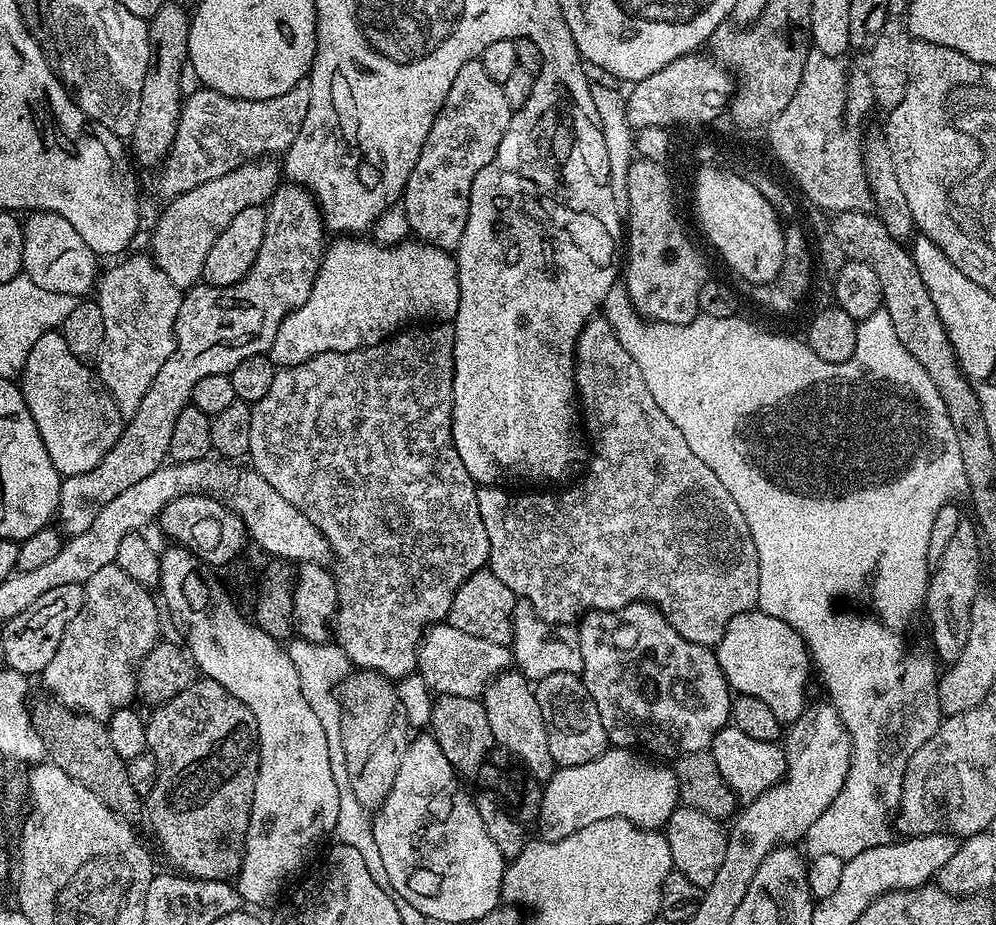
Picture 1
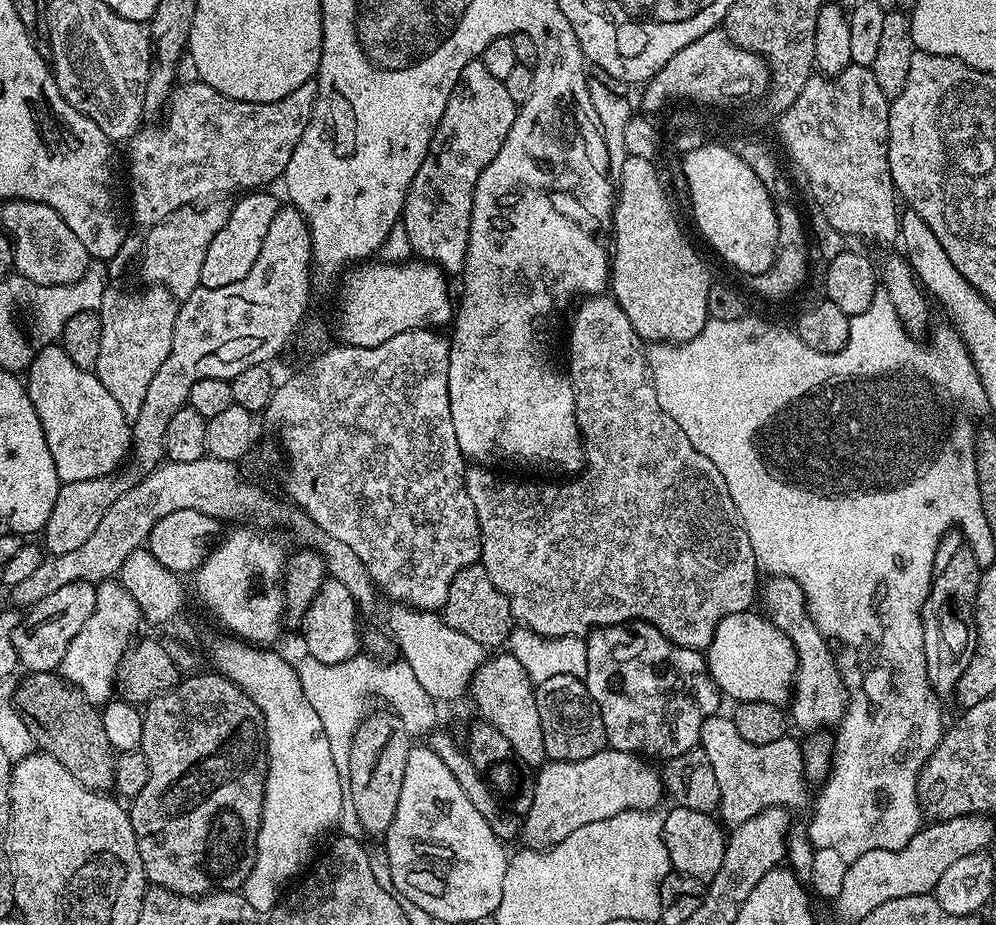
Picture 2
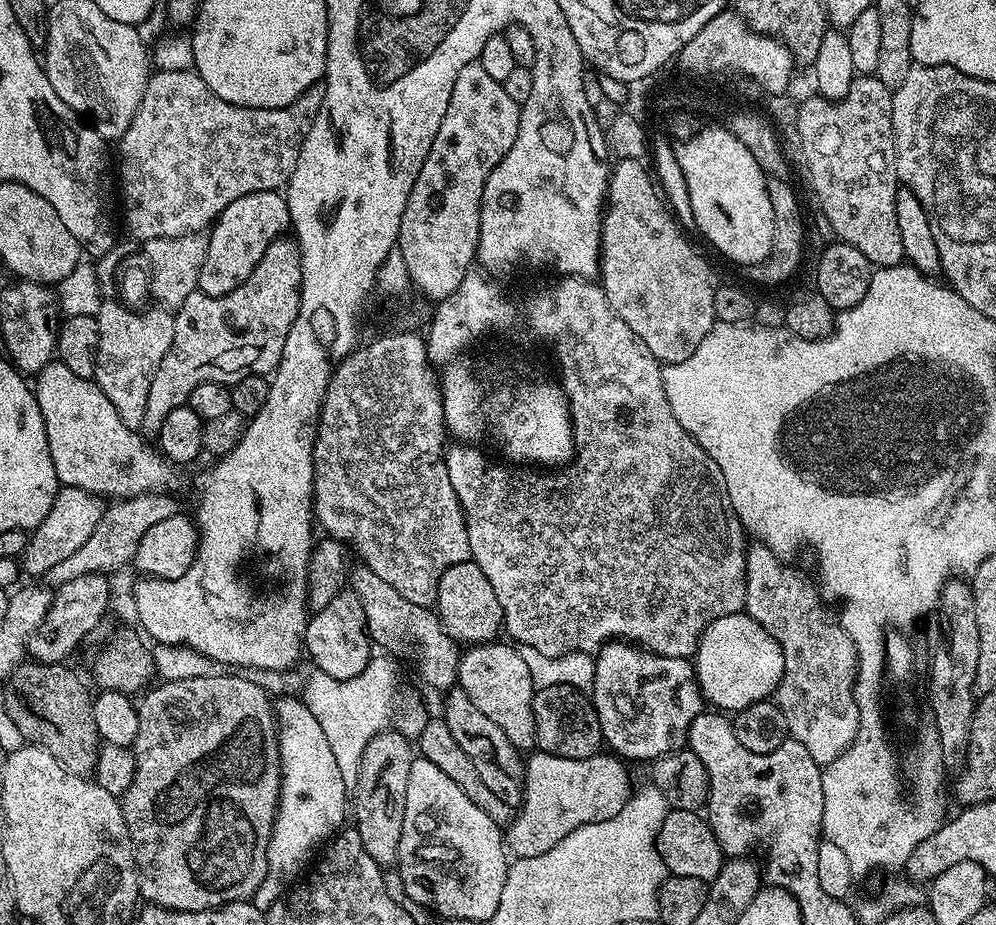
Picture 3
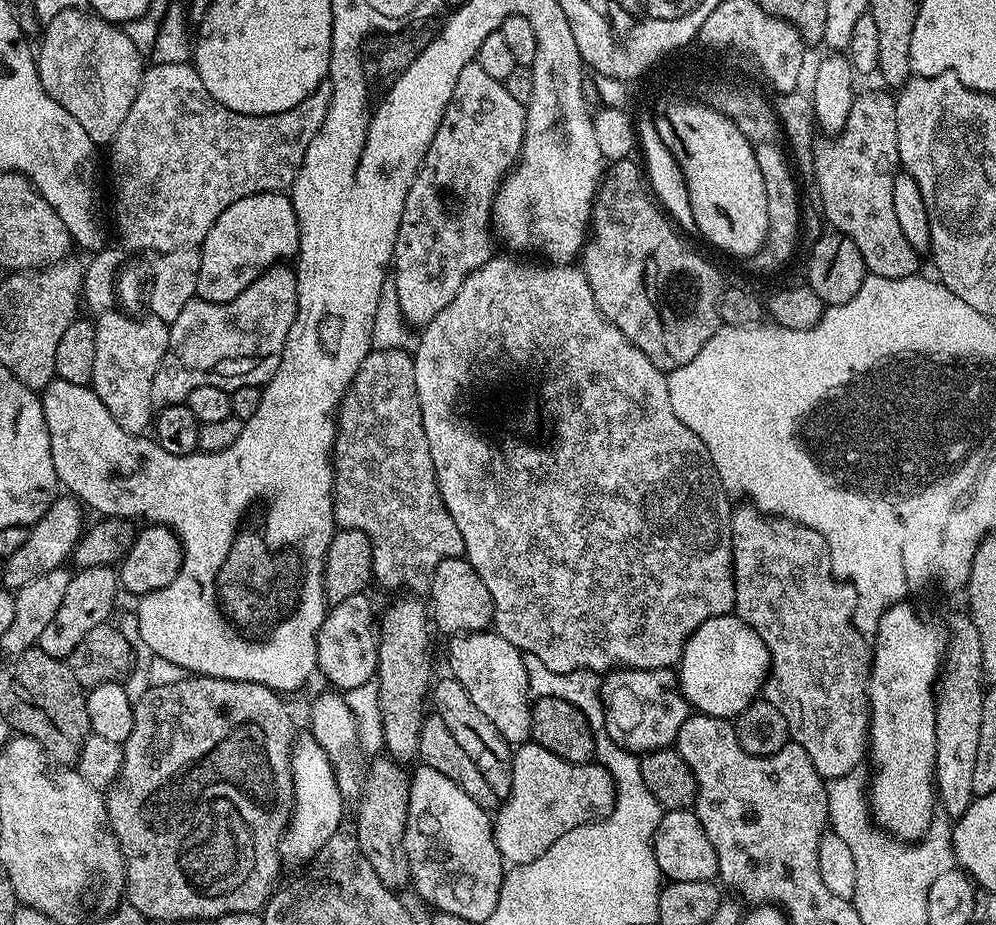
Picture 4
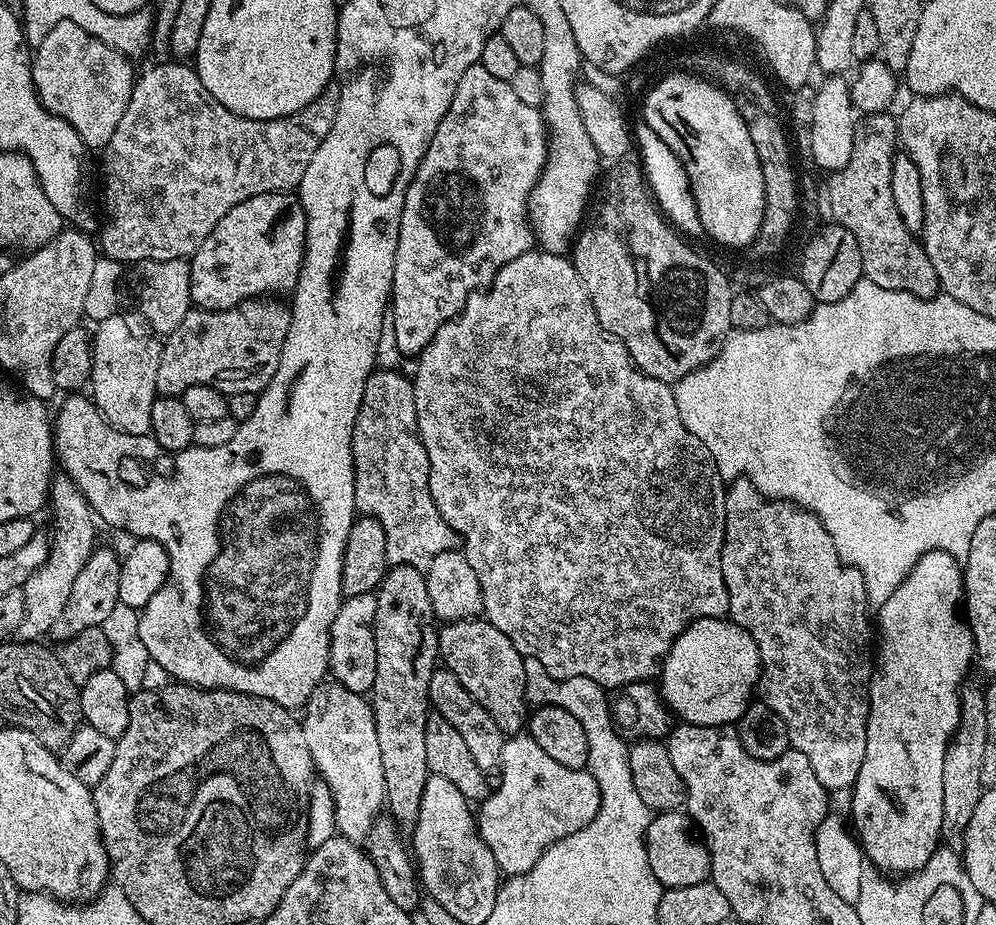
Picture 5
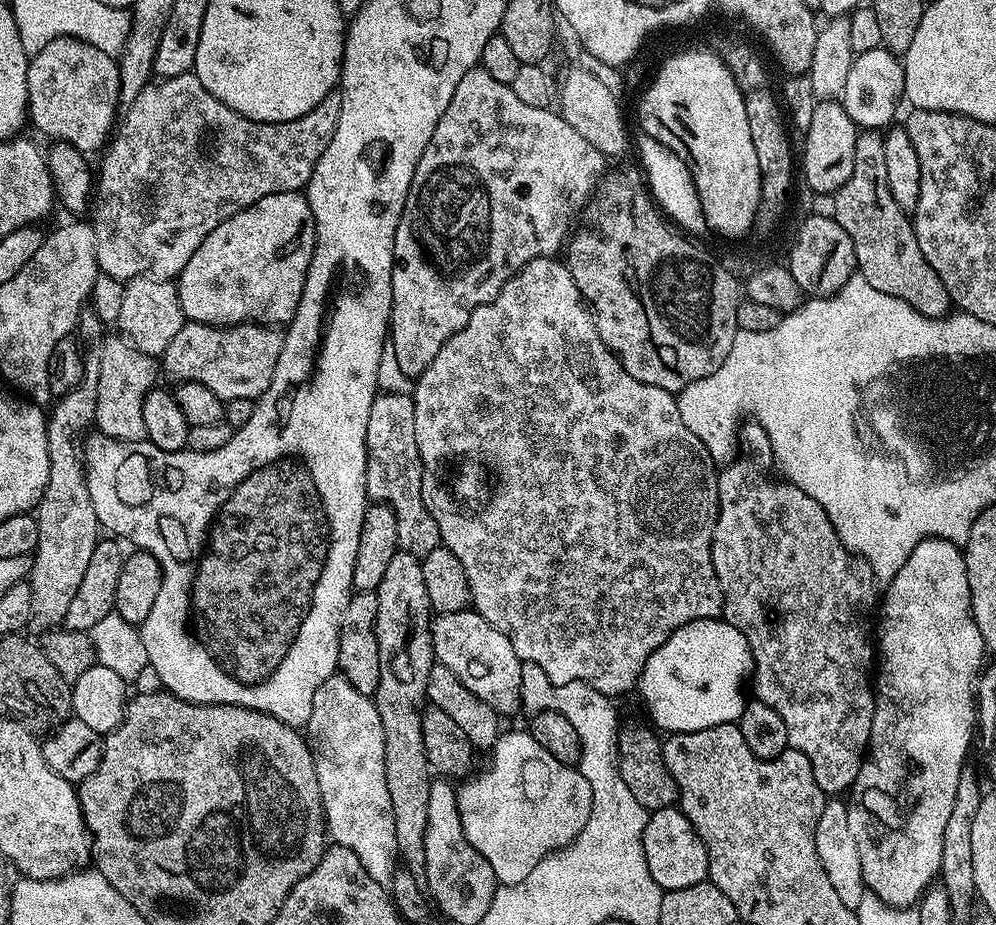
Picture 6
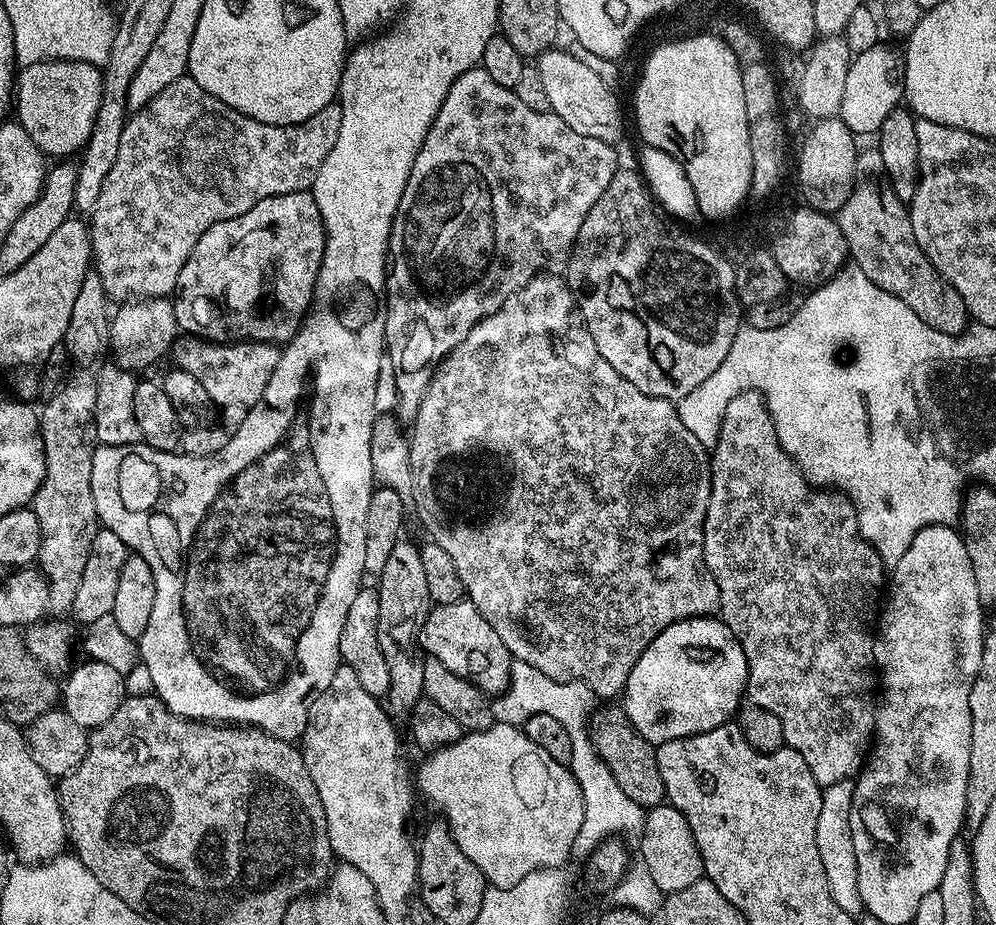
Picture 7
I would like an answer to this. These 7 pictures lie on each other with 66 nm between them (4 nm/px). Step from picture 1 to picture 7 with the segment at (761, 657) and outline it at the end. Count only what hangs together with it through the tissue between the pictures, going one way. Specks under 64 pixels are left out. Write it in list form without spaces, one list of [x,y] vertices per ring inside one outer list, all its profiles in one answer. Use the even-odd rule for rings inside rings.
[[[695,616],[666,626],[666,630],[658,633],[650,646],[642,650],[638,662],[634,662],[634,670],[630,670],[628,675],[622,693],[622,707],[633,730],[654,746],[659,746],[674,738],[702,734],[729,723],[737,715],[747,687],[748,663],[736,635],[719,618]]]

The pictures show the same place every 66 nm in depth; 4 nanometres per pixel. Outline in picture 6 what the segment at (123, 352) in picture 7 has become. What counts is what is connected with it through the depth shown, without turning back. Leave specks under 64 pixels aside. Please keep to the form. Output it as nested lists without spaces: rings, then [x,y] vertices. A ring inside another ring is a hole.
[[[137,276],[127,281],[123,288],[124,293],[120,296],[119,331],[139,352],[145,352],[153,358],[163,357],[166,346],[174,342],[174,334],[178,334],[186,322],[175,283],[168,278]]]

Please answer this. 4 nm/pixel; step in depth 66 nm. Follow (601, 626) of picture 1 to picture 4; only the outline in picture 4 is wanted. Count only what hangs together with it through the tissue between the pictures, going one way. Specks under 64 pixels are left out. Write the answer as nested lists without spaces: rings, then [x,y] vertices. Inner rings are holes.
[[[617,668],[603,677],[604,681],[599,681],[598,687],[600,697],[604,703],[604,731],[608,737],[614,742],[618,742],[618,746],[622,746],[627,752],[635,752],[637,754],[647,754],[656,752],[659,748],[672,748],[678,738],[678,730],[682,730],[682,722],[686,722],[686,718],[690,715],[690,705],[688,699],[680,693],[678,687],[678,676],[672,668]]]

